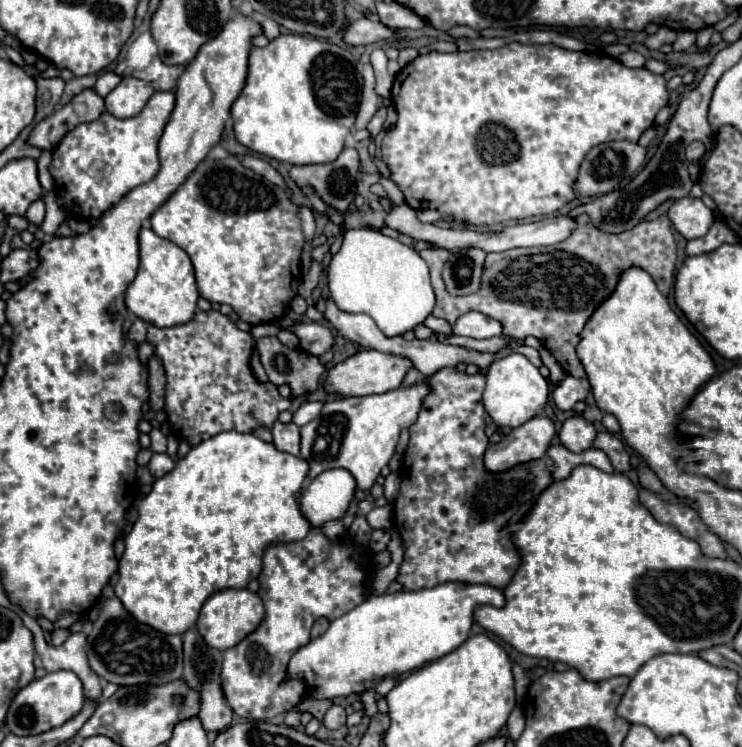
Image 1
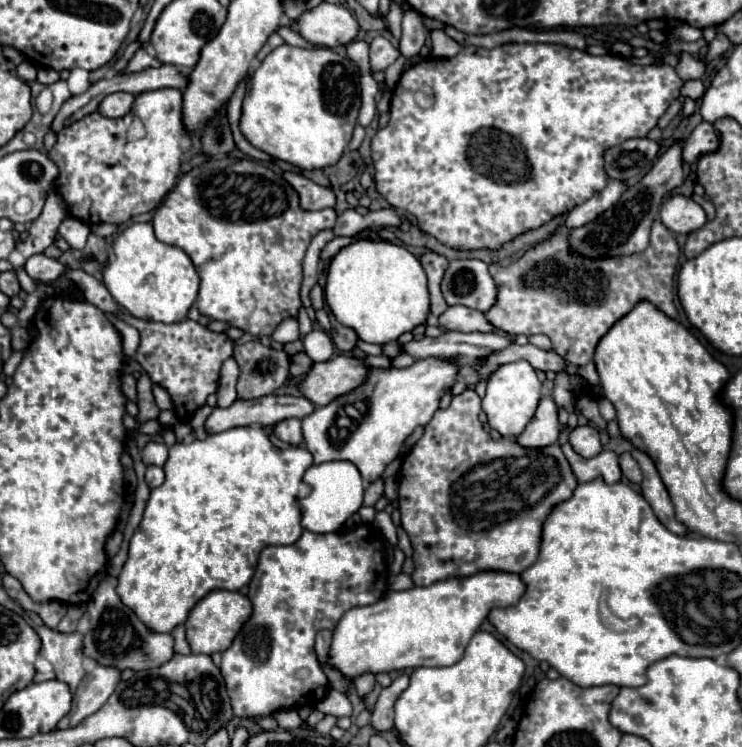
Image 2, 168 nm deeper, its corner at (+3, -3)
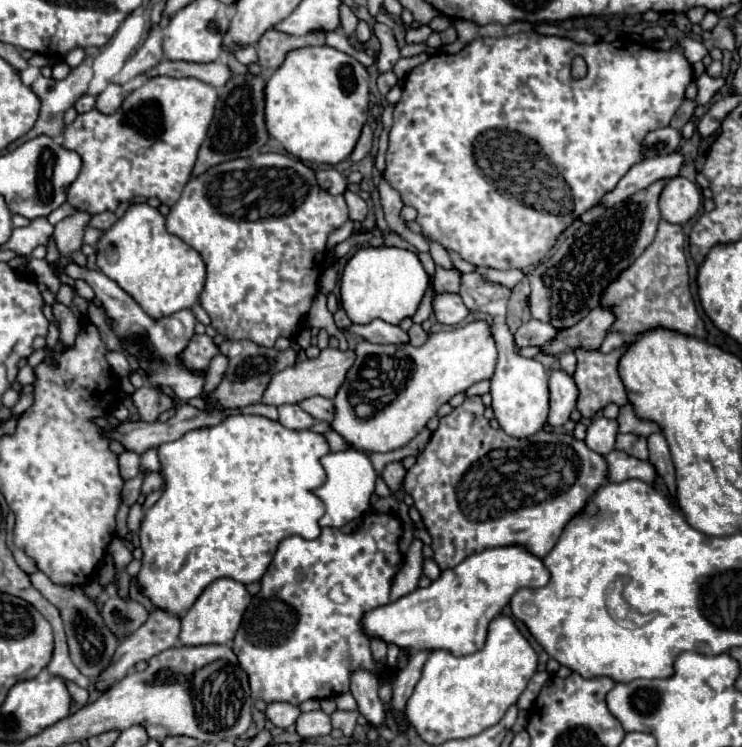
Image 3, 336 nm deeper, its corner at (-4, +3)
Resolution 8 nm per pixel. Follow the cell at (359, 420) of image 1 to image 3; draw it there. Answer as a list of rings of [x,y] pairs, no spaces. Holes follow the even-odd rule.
[[[484,321],[470,323],[452,331],[430,333],[428,341],[422,347],[412,345],[374,345],[360,341],[356,347],[356,363],[352,365],[344,385],[334,397],[334,419],[330,421],[332,431],[336,431],[348,447],[370,455],[370,453],[388,453],[400,449],[416,437],[426,423],[436,417],[440,405],[460,391],[466,391],[472,383],[490,379],[496,367],[496,345],[490,335],[490,327]]]

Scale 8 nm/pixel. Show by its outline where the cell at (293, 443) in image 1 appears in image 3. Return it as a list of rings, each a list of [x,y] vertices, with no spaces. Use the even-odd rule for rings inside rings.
[[[280,405],[278,407],[278,413],[280,413],[280,423],[284,427],[288,427],[288,429],[294,429],[294,431],[310,429],[316,423],[314,417],[310,417],[298,405]]]

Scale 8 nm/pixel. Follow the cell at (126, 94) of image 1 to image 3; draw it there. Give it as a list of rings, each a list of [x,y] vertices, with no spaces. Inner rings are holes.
[[[110,83],[100,95],[98,95],[98,101],[96,101],[96,109],[100,113],[114,113],[120,109],[122,101],[128,97],[128,91],[122,87],[122,85],[116,85],[116,83]]]

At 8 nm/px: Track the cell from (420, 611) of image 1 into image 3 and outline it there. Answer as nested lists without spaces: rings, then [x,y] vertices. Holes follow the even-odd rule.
[[[512,545],[512,547],[486,549],[482,553],[470,555],[460,565],[442,571],[440,577],[436,581],[432,581],[428,587],[424,587],[424,589],[418,587],[418,589],[400,597],[394,603],[380,605],[376,609],[366,611],[362,621],[360,621],[362,633],[366,637],[382,639],[388,645],[392,643],[392,645],[400,647],[402,651],[412,651],[412,649],[416,649],[416,651],[436,651],[436,649],[442,649],[442,651],[450,651],[456,657],[472,655],[472,653],[476,653],[484,647],[488,623],[508,605],[510,597],[522,587],[542,587],[542,585],[548,583],[548,579],[550,579],[550,573],[546,573],[546,567],[542,565],[542,559],[534,557],[524,547]]]

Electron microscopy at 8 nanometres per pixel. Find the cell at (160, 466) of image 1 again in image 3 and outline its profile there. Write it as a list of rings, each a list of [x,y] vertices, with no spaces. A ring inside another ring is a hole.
[[[152,471],[152,473],[148,473],[148,475],[146,475],[146,479],[144,479],[142,493],[144,493],[144,495],[148,495],[148,493],[152,493],[152,491],[160,491],[160,489],[162,489],[162,485],[164,485],[162,473]]]

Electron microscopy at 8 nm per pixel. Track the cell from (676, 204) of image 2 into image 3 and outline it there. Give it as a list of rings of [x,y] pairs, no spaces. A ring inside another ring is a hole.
[[[672,177],[660,195],[662,219],[670,223],[678,225],[688,223],[698,213],[700,205],[702,205],[700,189],[684,177]]]

